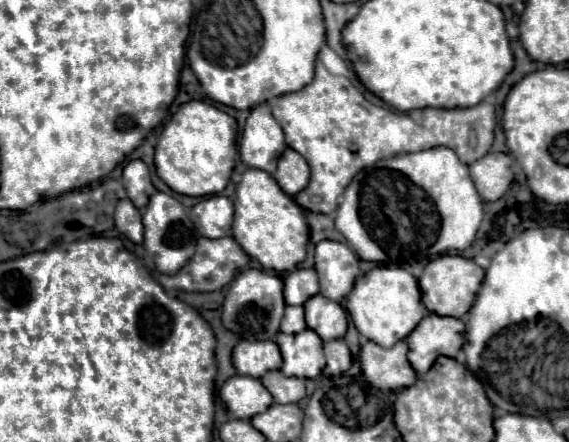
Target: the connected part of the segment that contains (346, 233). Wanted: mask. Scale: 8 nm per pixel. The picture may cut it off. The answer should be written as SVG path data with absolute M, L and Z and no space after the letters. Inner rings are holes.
M437 147L383 159L377 161L373 167L359 171L343 193L343 201L335 215L335 227L363 261L407 265L443 255L447 251L467 249L475 239L481 219L483 201L469 177L467 165L459 161L455 151L447 147Z

